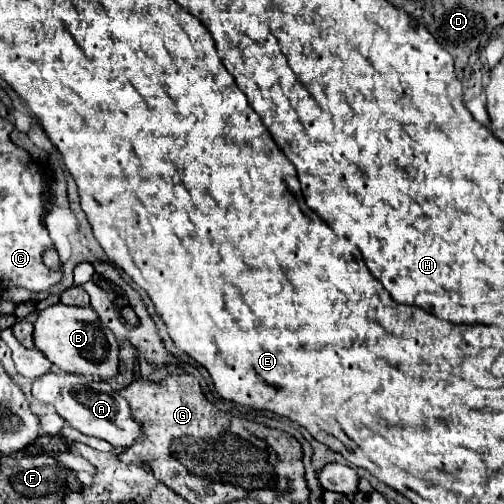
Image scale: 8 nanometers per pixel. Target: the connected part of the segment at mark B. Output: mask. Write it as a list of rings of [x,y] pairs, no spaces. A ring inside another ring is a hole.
[[[55,304],[39,312],[35,320],[33,342],[59,370],[71,374],[91,374],[103,380],[109,380],[119,370],[119,342],[115,334],[107,328],[101,328],[101,322],[91,306],[77,308]]]

